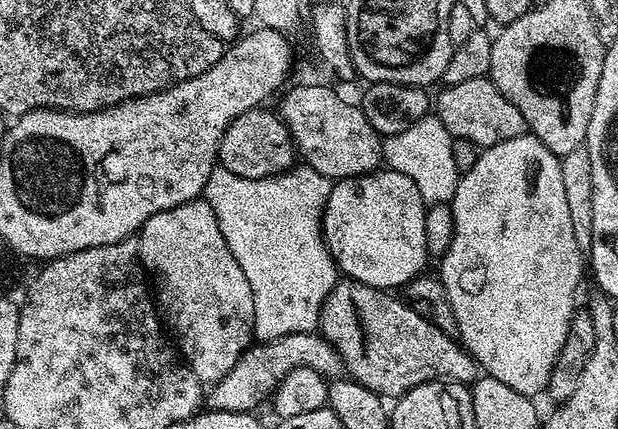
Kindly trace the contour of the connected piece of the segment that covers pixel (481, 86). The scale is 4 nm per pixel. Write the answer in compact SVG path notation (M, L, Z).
M488 76L469 78L466 82L441 89L440 97L434 100L434 114L455 139L468 140L477 149L483 150L498 142L525 135L526 125L518 106L514 106L514 102L510 102L510 98L506 98Z

